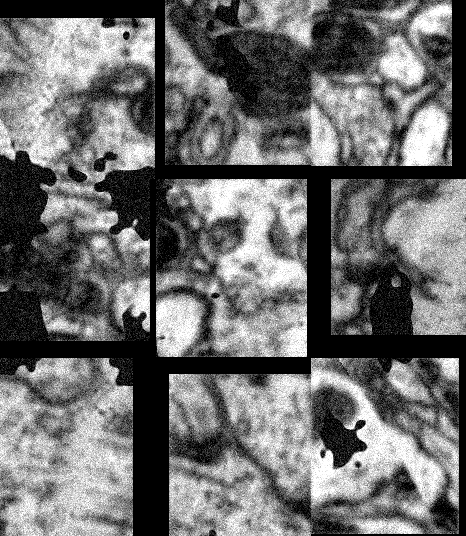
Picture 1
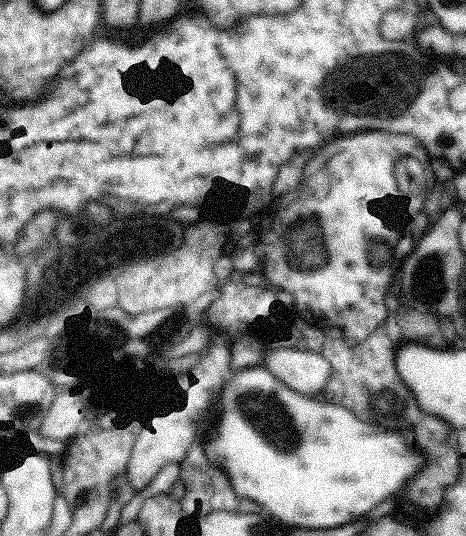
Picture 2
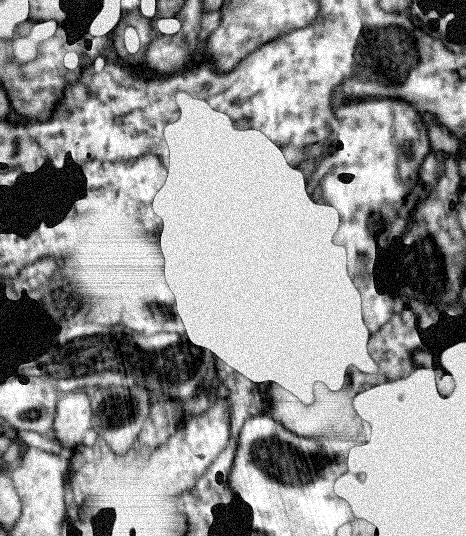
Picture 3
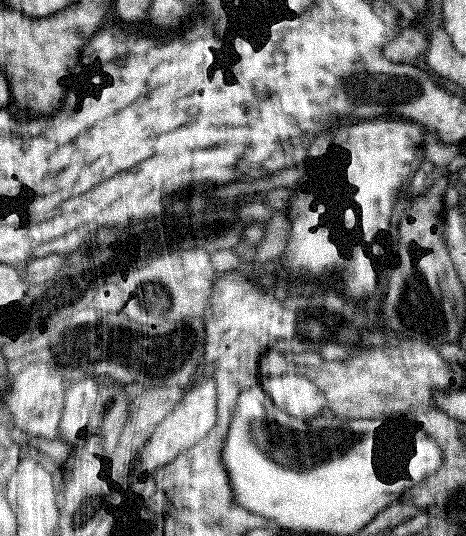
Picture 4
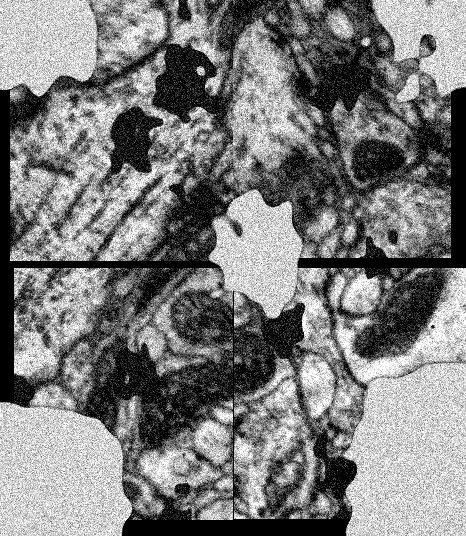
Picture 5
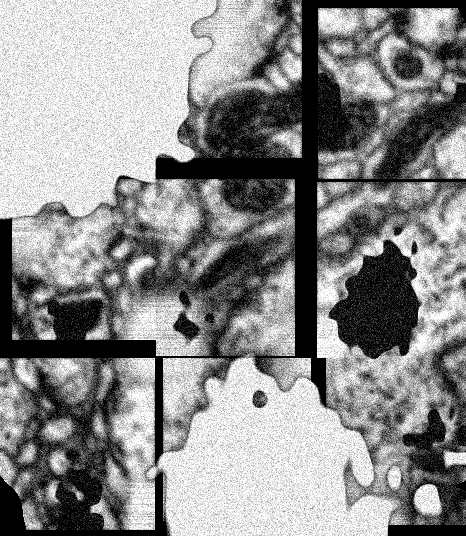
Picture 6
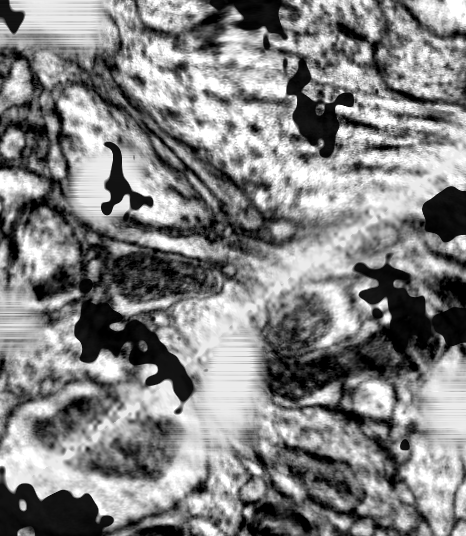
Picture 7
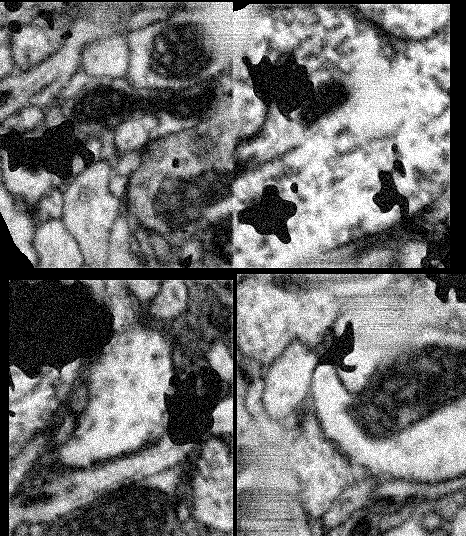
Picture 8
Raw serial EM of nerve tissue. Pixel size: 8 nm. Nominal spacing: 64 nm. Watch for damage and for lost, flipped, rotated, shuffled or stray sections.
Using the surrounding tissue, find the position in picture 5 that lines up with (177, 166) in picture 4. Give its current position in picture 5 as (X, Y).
(152, 197)

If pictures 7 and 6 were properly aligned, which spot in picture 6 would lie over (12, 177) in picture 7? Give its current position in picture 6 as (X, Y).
(56, 436)

